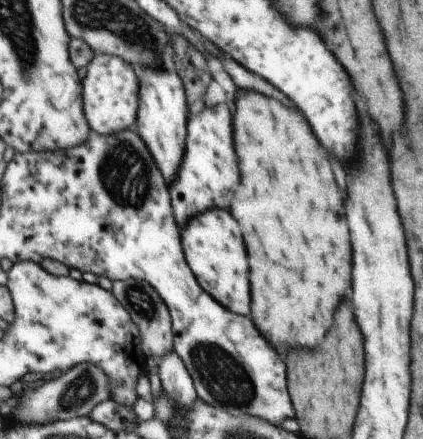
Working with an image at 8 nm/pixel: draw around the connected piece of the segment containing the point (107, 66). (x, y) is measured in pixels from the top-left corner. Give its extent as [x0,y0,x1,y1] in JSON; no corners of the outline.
[81,53,140,136]

